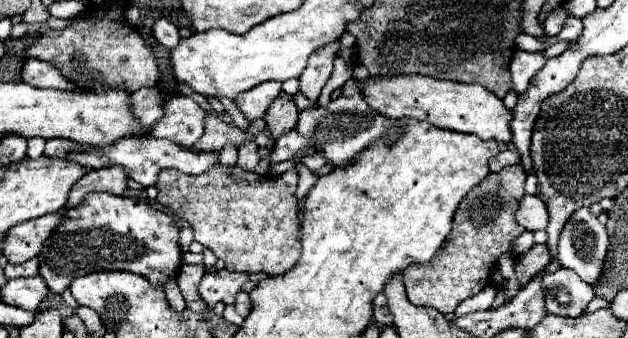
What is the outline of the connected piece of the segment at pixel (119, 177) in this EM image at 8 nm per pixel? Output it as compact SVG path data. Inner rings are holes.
M103 167L103 169L91 171L83 179L79 179L79 183L75 183L75 187L71 189L67 207L77 207L85 199L85 195L93 191L123 195L123 191L127 189L127 181L129 181L129 173L123 167Z

